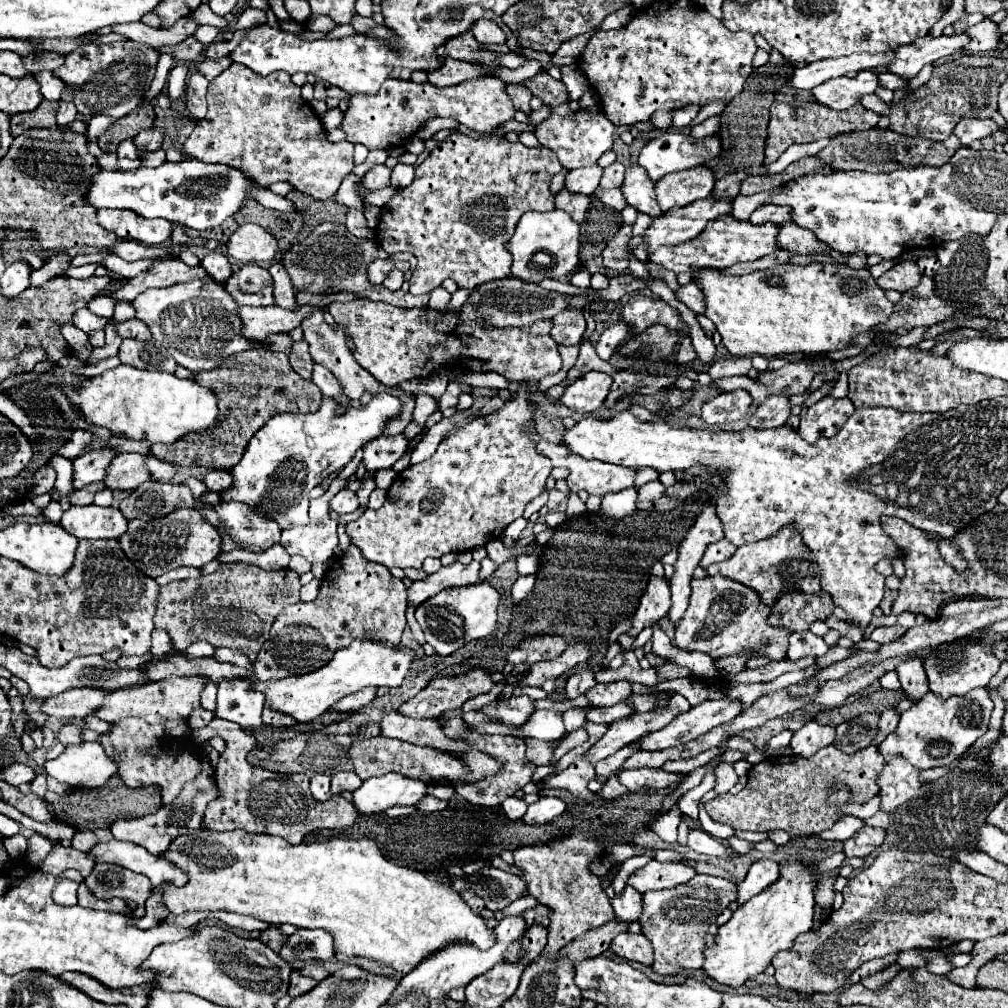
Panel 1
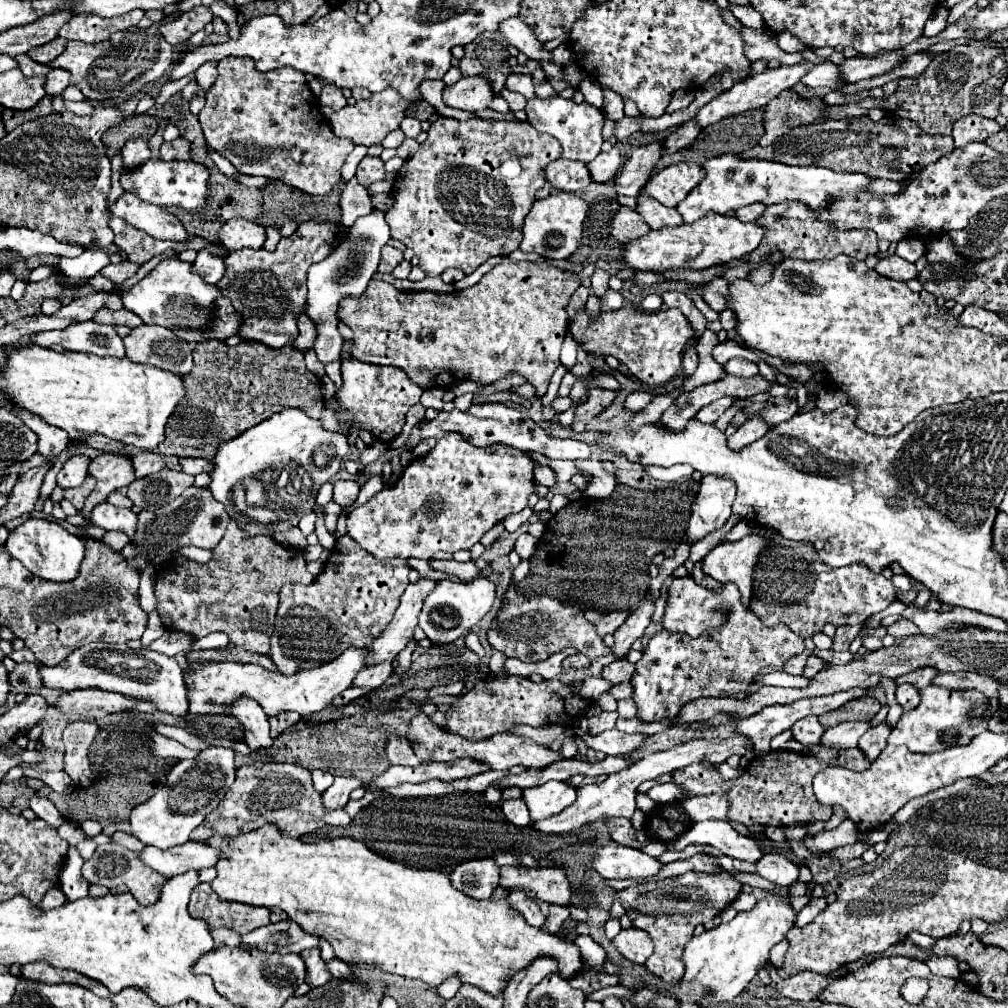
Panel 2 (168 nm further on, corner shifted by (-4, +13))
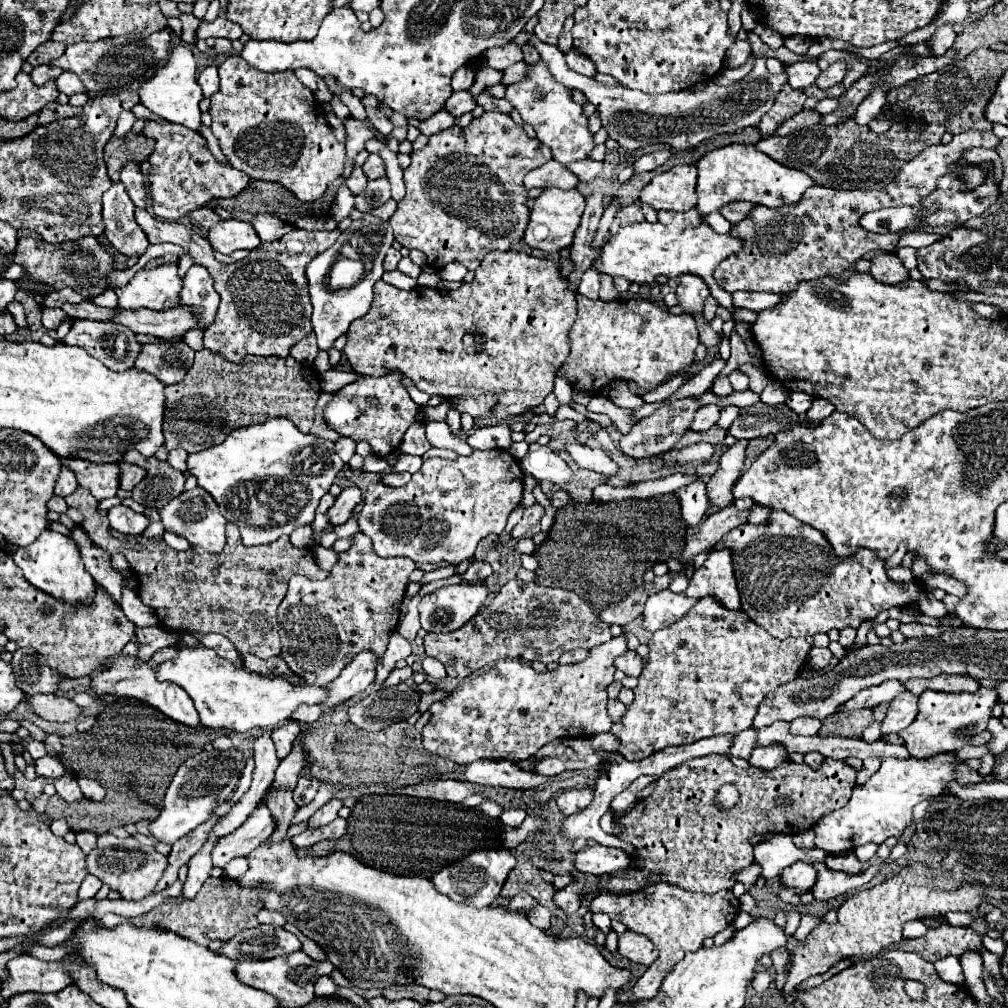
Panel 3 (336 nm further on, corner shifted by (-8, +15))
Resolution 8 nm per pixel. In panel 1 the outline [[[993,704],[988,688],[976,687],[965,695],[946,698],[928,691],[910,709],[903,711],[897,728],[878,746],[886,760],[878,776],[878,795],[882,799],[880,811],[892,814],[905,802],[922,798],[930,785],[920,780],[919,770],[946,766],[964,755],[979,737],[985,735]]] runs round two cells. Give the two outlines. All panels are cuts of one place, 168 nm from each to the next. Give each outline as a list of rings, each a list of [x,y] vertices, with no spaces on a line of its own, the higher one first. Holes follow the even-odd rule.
[[[976,687],[965,695],[946,698],[928,691],[910,709],[903,711],[897,728],[885,736],[878,749],[885,760],[894,759],[894,756],[904,757],[917,770],[949,765],[985,735],[993,704],[988,688]]]
[[[894,756],[894,759],[886,760],[878,776],[878,795],[882,799],[880,811],[892,814],[905,802],[922,798],[930,785],[920,780],[919,773],[904,757]]]

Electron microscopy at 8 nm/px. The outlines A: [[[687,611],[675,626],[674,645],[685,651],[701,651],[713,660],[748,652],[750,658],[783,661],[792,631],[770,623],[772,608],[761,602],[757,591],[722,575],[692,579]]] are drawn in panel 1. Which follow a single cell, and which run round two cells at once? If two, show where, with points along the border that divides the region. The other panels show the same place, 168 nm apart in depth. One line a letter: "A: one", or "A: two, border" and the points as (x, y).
A: one

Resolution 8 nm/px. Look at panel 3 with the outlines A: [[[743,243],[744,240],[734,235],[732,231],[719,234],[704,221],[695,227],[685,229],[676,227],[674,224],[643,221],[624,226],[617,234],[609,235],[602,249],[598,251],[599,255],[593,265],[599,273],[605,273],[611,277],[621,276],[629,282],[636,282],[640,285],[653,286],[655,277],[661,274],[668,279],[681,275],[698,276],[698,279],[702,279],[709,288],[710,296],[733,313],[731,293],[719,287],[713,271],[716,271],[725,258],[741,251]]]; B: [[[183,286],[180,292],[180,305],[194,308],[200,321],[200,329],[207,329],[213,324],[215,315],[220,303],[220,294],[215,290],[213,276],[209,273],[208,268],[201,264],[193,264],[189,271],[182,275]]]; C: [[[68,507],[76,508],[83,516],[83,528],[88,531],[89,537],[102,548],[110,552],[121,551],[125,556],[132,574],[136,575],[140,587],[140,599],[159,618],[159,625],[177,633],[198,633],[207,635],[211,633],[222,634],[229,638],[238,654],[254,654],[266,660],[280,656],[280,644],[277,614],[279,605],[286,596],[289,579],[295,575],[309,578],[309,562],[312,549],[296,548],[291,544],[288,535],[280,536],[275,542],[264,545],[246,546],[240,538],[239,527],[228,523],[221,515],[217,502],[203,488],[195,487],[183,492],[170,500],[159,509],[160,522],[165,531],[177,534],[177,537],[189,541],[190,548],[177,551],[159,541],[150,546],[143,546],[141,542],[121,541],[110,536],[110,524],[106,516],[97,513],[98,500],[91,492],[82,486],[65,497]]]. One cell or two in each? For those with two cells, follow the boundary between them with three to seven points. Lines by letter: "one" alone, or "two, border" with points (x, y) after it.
A: one
B: one
C: two, border (226, 523), (225, 542), (220, 552), (210, 552), (197, 546), (190, 547)

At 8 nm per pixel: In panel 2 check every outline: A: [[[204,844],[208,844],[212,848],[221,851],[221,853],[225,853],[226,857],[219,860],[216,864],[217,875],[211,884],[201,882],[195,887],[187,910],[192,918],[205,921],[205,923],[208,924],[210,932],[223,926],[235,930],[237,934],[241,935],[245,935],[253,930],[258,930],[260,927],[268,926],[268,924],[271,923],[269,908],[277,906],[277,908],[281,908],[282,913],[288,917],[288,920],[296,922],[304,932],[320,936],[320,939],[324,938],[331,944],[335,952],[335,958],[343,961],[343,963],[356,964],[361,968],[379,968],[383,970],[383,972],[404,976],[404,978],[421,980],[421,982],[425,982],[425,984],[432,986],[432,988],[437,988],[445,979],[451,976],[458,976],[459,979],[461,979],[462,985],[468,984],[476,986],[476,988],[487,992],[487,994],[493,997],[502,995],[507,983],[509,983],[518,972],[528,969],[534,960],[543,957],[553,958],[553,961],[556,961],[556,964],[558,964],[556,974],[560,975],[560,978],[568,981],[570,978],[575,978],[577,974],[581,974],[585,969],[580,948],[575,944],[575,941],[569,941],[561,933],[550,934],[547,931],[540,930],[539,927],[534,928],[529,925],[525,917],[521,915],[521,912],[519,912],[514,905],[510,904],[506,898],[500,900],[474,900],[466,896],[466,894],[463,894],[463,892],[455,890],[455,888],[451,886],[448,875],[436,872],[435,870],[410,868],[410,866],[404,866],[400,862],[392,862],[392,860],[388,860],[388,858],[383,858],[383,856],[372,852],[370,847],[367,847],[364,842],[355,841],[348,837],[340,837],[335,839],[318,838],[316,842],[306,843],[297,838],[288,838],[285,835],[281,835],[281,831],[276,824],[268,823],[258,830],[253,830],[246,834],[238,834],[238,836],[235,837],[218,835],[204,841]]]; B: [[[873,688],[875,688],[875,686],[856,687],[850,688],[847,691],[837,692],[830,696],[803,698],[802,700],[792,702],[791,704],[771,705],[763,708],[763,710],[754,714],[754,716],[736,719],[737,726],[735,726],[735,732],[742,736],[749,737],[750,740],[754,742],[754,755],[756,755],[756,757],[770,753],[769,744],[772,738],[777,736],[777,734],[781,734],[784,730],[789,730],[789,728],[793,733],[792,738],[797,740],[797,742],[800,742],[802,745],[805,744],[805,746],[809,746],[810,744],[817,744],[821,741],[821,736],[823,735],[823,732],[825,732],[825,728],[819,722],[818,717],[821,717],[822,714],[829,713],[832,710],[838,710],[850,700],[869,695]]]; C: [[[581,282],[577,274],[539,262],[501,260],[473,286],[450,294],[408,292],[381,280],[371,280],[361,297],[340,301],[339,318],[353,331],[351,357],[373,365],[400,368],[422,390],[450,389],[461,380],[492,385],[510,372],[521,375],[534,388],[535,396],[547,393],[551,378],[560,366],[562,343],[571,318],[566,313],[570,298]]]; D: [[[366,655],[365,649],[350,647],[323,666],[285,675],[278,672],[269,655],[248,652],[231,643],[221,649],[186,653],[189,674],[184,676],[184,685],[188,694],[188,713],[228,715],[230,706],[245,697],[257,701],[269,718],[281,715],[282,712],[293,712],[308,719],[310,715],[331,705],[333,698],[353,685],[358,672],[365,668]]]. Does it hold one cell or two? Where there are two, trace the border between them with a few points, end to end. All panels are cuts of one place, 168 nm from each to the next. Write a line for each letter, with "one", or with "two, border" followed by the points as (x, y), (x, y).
A: two, border (212, 883), (212, 889), (222, 899), (264, 906), (268, 909)
B: two, border (818, 716), (811, 714), (801, 717), (790, 729)
C: one
D: two, border (188, 663), (195, 660), (238, 661), (240, 663), (253, 663), (269, 670), (277, 671)

